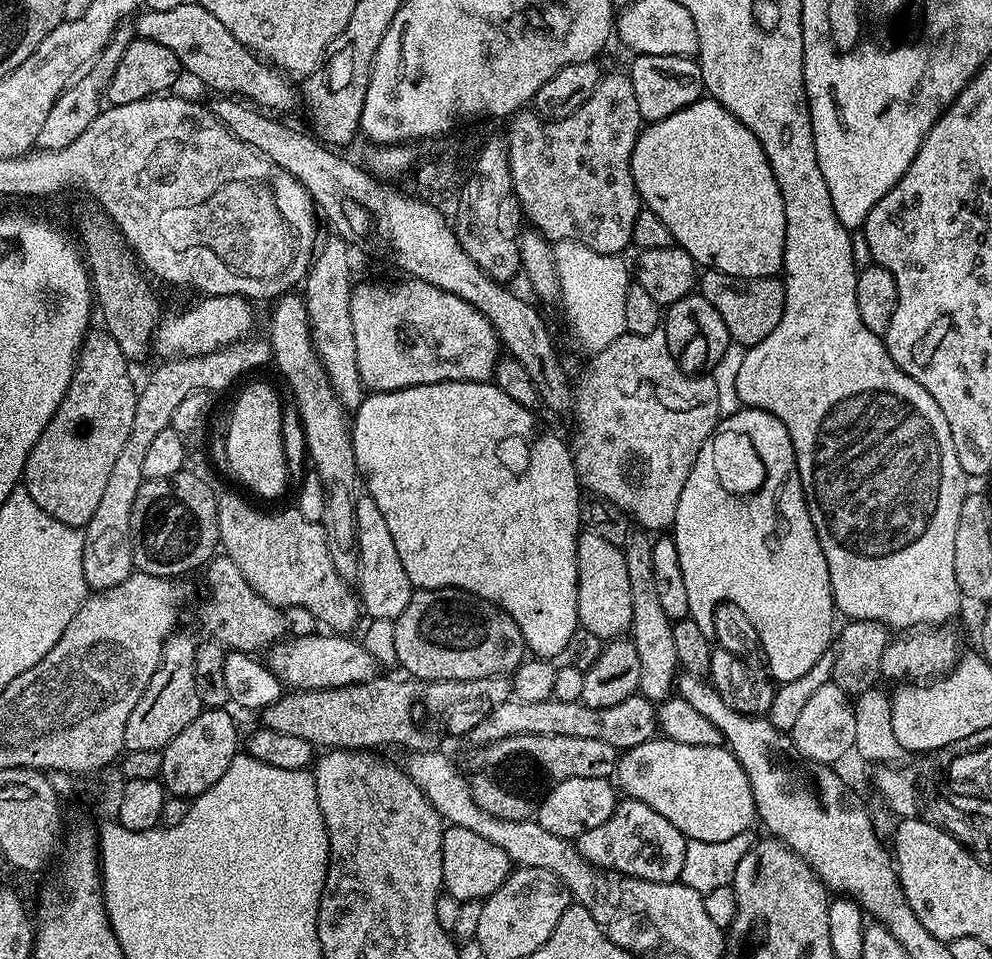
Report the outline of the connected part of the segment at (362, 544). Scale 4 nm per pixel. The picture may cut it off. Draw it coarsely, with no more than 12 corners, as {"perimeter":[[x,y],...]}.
{"perimeter":[[355,501],[363,611],[395,622],[414,589],[386,518]]}

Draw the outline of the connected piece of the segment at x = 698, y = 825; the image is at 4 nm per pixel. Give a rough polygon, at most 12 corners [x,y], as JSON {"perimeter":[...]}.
{"perimeter":[[657,738],[615,779],[688,840],[757,823],[727,747]]}

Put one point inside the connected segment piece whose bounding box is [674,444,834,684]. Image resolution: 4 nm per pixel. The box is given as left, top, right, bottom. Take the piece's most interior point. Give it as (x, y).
(764, 553)

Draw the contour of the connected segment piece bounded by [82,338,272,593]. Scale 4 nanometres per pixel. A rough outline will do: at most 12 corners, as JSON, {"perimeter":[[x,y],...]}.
{"perimeter":[[249,338],[168,358],[139,389],[134,426],[85,524],[93,593],[132,575],[142,462],[191,392],[215,394],[272,358]]}

